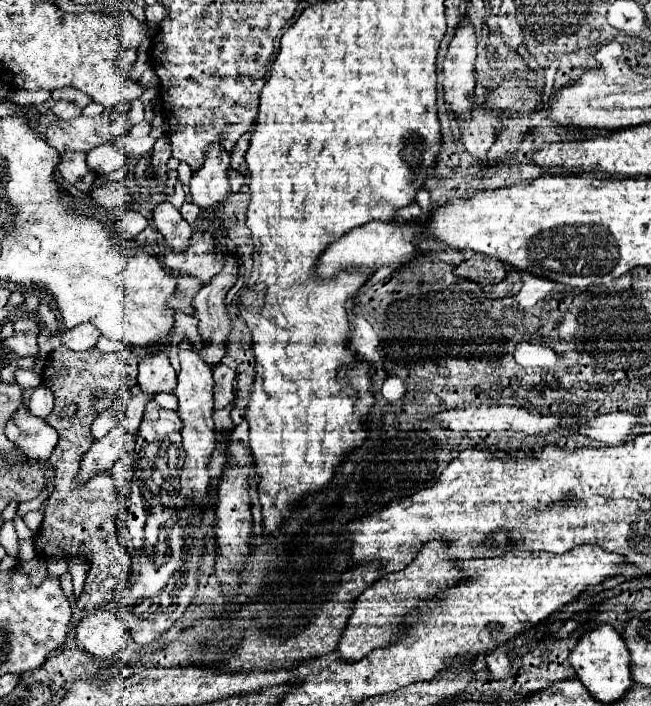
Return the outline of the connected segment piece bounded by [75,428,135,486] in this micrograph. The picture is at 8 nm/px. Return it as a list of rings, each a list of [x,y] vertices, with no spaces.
[[[113,428],[107,436],[103,436],[101,440],[95,440],[81,460],[81,468],[75,478],[75,484],[81,486],[101,472],[111,472],[120,454],[125,454],[125,444],[135,447],[135,439],[123,428]]]

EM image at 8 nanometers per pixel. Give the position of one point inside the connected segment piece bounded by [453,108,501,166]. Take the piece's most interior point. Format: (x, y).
(477, 135)

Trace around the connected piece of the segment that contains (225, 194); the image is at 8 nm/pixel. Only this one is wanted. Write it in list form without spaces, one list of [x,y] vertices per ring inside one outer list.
[[[211,144],[207,150],[205,164],[201,166],[201,170],[193,172],[189,184],[193,204],[197,204],[203,212],[211,212],[219,204],[227,202],[231,194],[227,170],[229,170],[229,154],[219,144]]]

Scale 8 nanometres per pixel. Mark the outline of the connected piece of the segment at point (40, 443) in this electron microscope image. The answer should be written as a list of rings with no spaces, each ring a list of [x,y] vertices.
[[[19,408],[19,412],[7,422],[5,434],[19,446],[19,450],[29,460],[47,462],[51,452],[59,442],[59,434],[45,420],[35,418],[27,408]]]

